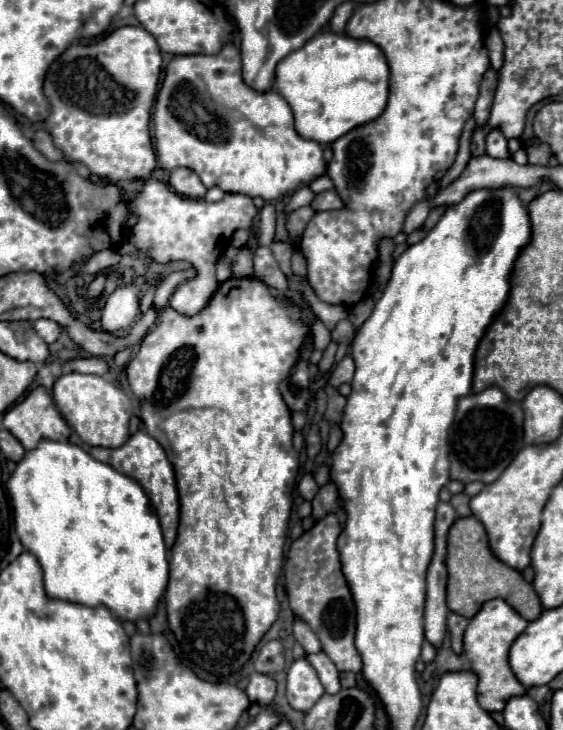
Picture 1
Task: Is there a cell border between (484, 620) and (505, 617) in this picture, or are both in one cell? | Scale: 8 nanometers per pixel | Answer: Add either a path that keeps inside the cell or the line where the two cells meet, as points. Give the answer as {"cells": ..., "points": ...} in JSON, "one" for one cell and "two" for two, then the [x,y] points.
{"cells":"one","points":[[493,616]]}

